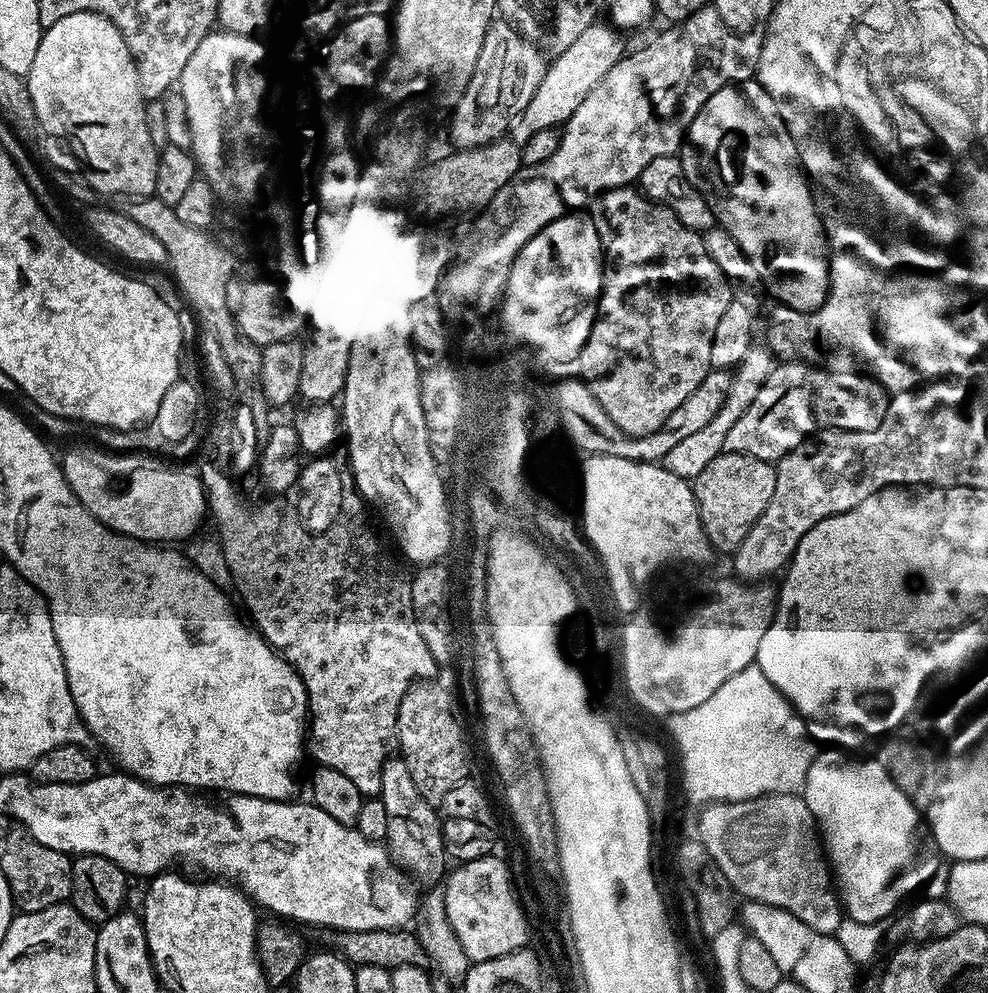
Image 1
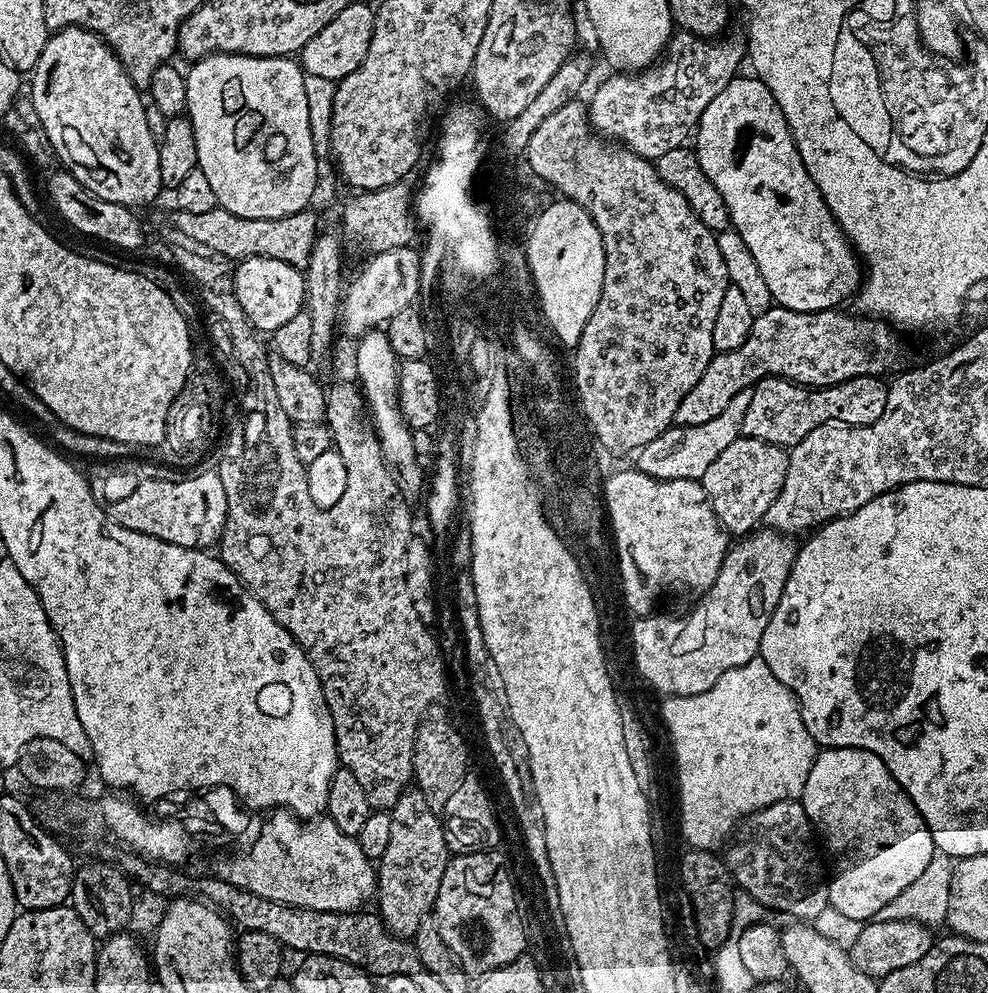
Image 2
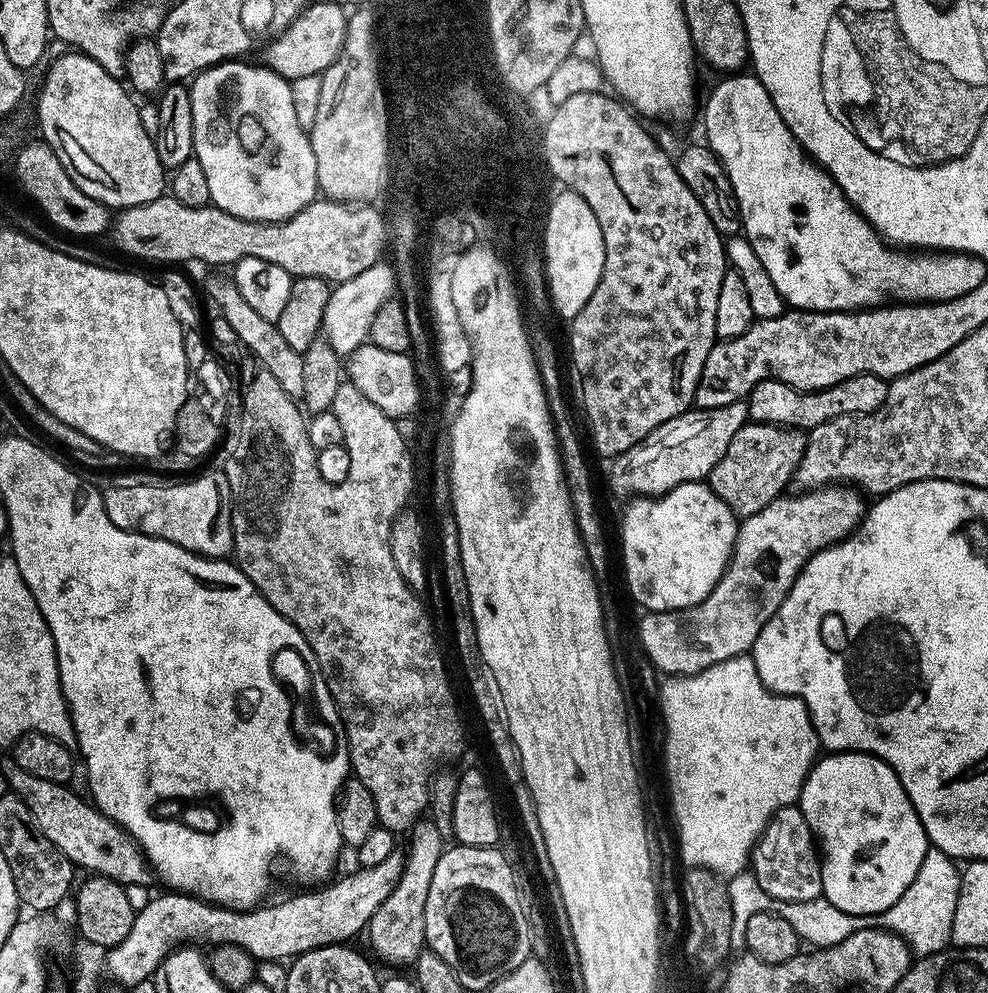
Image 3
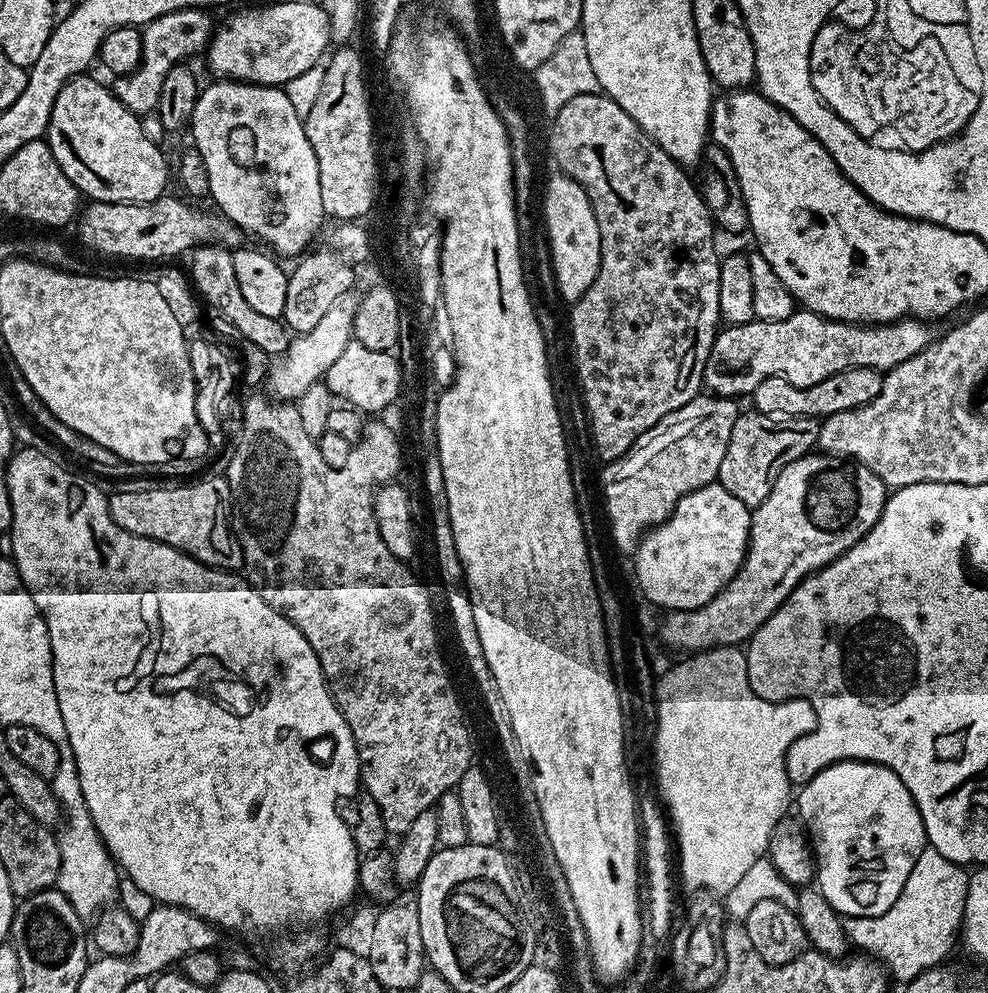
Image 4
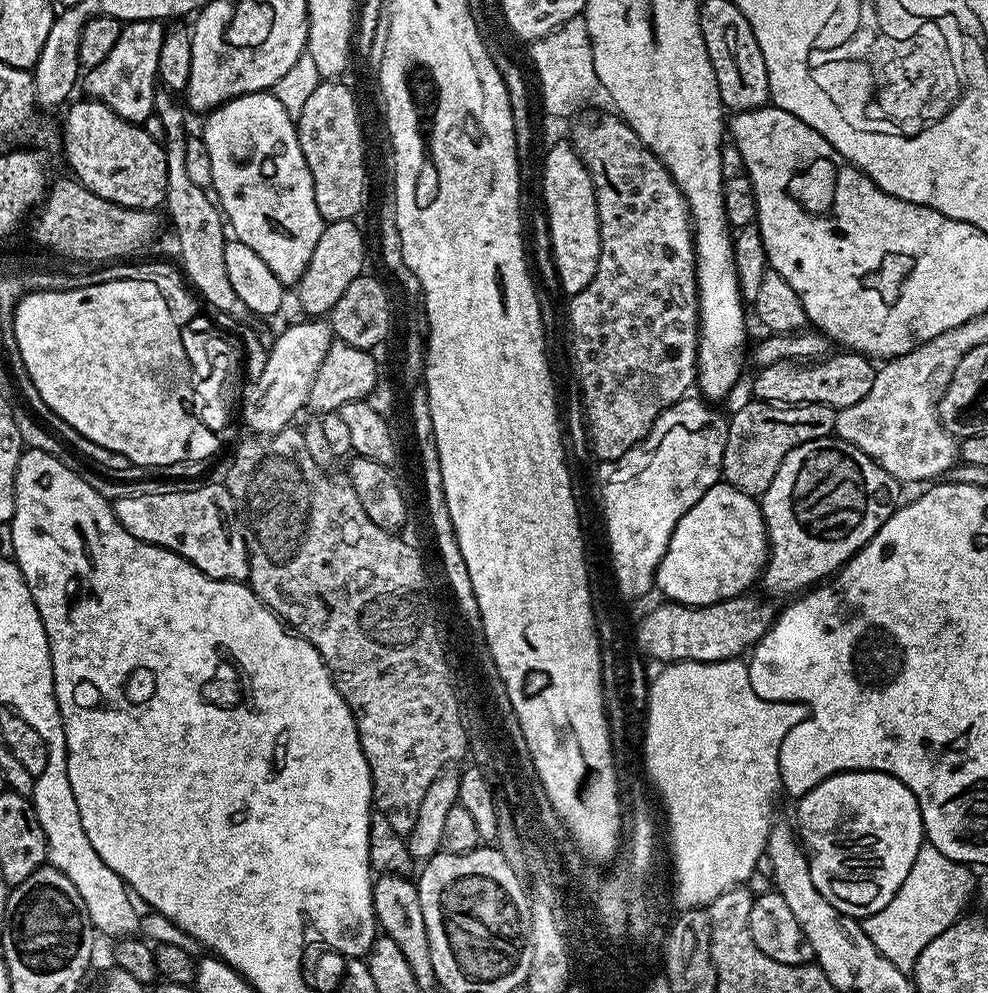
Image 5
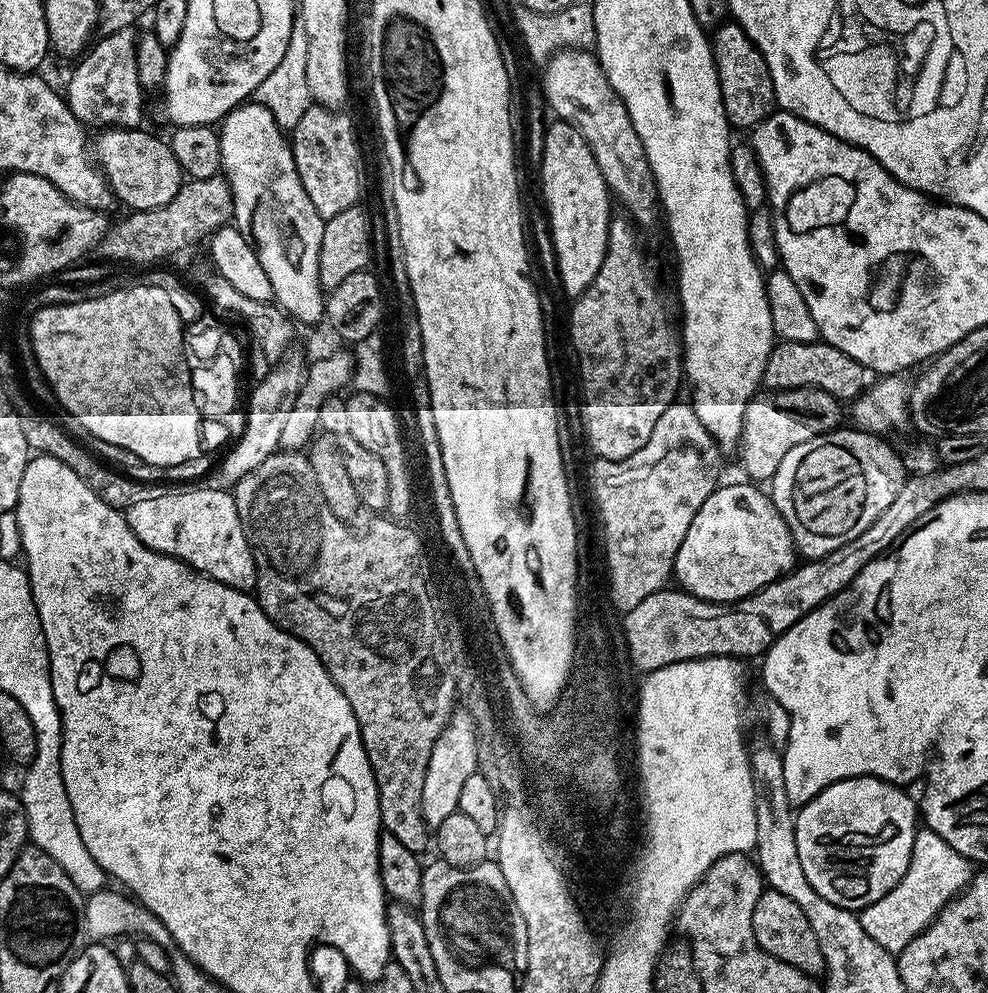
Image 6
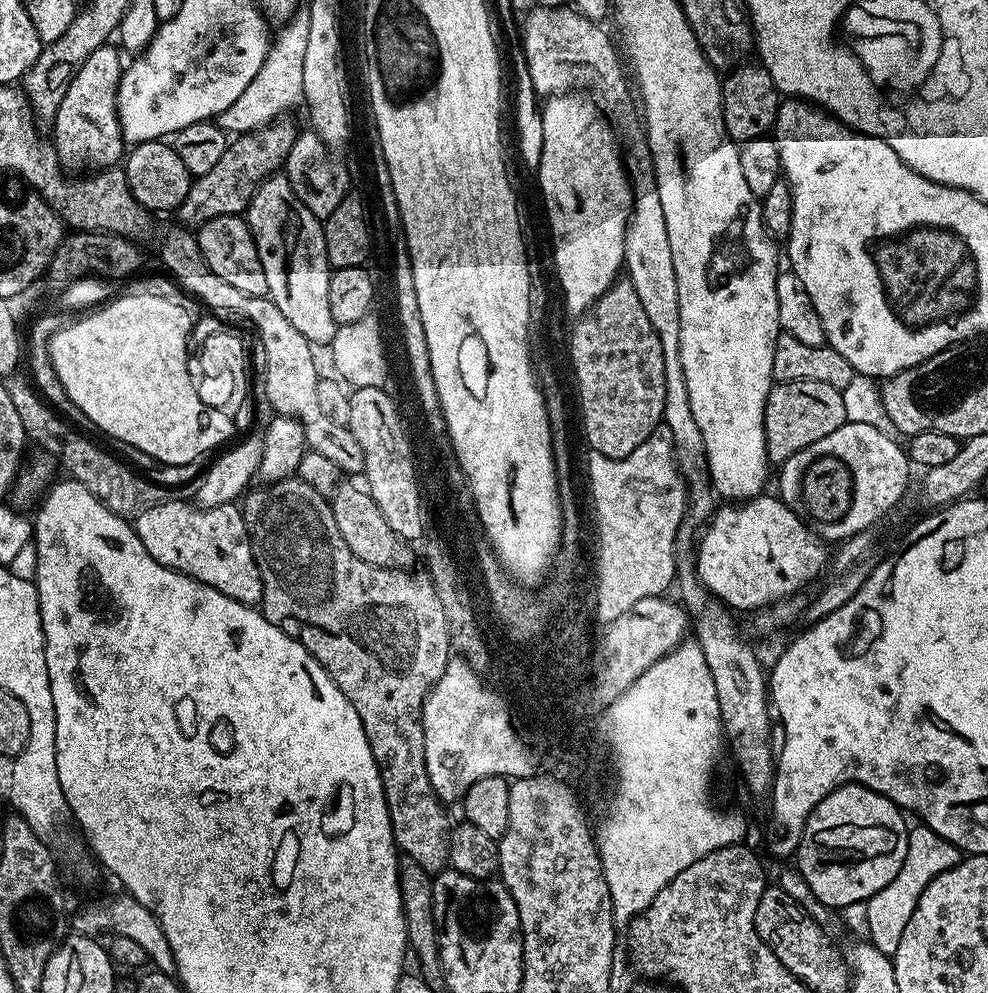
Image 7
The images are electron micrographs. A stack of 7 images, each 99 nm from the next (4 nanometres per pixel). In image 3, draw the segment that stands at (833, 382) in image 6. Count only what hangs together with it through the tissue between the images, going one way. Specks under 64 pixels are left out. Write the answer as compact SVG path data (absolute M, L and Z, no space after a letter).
M874 374L846 378L846 382L823 388L821 392L801 392L799 388L791 388L780 380L763 380L746 397L748 418L758 424L779 424L785 428L811 430L835 416L865 416L868 412L877 412L886 402L888 386L889 381Z

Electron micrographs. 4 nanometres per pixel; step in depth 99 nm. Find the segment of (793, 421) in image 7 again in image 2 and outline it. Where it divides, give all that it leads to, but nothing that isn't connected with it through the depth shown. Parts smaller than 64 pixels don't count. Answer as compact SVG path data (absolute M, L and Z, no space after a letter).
M744 436L730 442L730 446L726 446L710 466L706 466L706 474L702 477L704 493L711 500L716 517L729 533L748 534L763 521L774 498L778 498L787 469L788 452L781 445Z

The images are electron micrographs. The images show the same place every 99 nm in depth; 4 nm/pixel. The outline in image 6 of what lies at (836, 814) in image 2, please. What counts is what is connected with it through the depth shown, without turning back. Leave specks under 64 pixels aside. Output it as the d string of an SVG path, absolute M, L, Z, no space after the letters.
M873 776L839 780L819 792L796 812L798 859L810 886L826 902L853 910L863 910L882 898L906 874L910 850L918 831L918 805L903 788L896 788Z

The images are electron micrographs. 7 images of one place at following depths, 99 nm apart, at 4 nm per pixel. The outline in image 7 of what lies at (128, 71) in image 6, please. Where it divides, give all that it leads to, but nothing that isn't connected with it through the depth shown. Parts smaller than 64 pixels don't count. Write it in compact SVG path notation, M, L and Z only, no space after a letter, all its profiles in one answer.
M111 43L94 50L94 54L90 54L90 58L86 58L86 62L82 62L82 66L74 74L66 90L66 98L62 98L62 106L58 106L54 121L54 147L56 156L69 169L103 170L119 165L125 155L126 141L120 134L120 119L116 109L122 71L120 56L122 57L121 49Z

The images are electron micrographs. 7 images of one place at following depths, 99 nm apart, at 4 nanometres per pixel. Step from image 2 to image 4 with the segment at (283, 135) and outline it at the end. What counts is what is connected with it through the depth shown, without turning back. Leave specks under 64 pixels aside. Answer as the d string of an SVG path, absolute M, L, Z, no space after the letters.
M223 78L212 83L216 84L201 91L190 125L191 143L202 154L210 173L210 200L233 220L241 233L257 236L261 245L272 244L271 251L277 257L299 257L315 238L320 223L326 220L322 189L318 186L318 158L314 158L310 138L306 138L303 119L294 114L294 106L290 106L283 87Z

